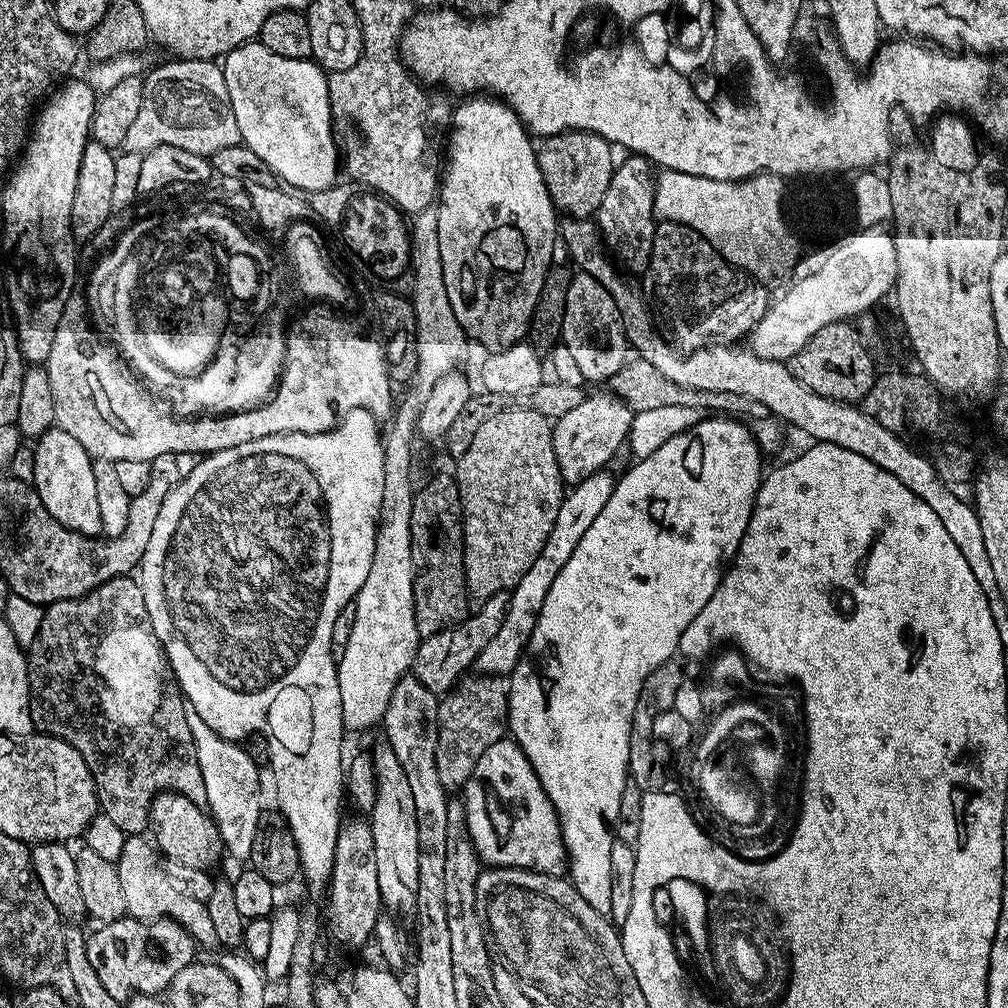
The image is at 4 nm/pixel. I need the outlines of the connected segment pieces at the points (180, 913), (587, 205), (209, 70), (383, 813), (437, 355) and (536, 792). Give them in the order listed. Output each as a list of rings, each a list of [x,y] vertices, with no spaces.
[[[140,834],[129,835],[122,846],[122,854],[115,863],[118,878],[122,882],[122,894],[126,894],[127,915],[141,922],[168,917],[181,924],[192,935],[197,945],[215,945],[216,935],[206,904],[194,901],[174,886],[171,875],[160,865],[162,856],[157,845],[151,839],[148,841],[143,840],[144,838]]]
[[[559,132],[539,141],[536,161],[557,213],[573,220],[595,217],[598,206],[602,206],[606,186],[610,186],[614,167],[612,152],[613,145],[593,132]]]
[[[169,59],[169,64],[160,64],[143,77],[144,93],[142,106],[139,107],[138,118],[132,123],[122,145],[123,151],[148,152],[154,146],[182,146],[182,150],[190,150],[190,154],[211,158],[216,151],[228,147],[228,140],[241,143],[238,122],[234,118],[234,110],[230,106],[230,94],[226,94],[226,78],[223,67],[216,60]]]
[[[380,742],[376,750],[371,753],[373,770],[375,772],[376,782],[376,800],[375,804],[370,809],[370,823],[372,826],[372,833],[376,839],[376,861],[378,862],[378,888],[381,897],[381,903],[388,909],[388,907],[396,912],[411,913],[415,909],[416,903],[416,889],[418,888],[418,822],[414,814],[414,797],[410,794],[410,782],[406,782],[406,770],[402,770],[402,762],[398,762],[398,754],[394,754],[394,750],[387,742]]]
[[[432,210],[419,213],[410,224],[412,263],[410,271],[416,276],[414,307],[416,310],[416,376],[431,386],[447,372],[457,367],[464,356],[466,333],[454,318],[454,310],[446,298],[446,286],[442,278],[442,254],[438,250],[438,222]]]
[[[505,738],[490,746],[477,760],[473,773],[462,787],[466,826],[485,865],[494,868],[526,868],[547,876],[564,876],[568,867],[568,852],[564,848],[564,833],[554,806],[540,781],[540,775],[530,766],[519,744]]]

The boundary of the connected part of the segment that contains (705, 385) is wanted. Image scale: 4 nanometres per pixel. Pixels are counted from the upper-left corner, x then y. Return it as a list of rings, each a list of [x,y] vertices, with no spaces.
[[[643,295],[628,296],[622,319],[624,335],[627,336],[629,345],[635,351],[636,348],[640,351],[637,352],[639,359],[650,362],[650,366],[658,366],[658,370],[662,370],[662,374],[666,374],[670,382],[694,390],[727,392],[732,398],[745,396],[746,399],[769,408],[773,412],[769,413],[785,425],[788,423],[801,428],[809,436],[809,441],[854,450],[854,454],[862,454],[862,458],[874,462],[874,466],[894,474],[902,488],[908,489],[911,495],[922,498],[922,502],[926,502],[926,506],[930,506],[930,510],[938,514],[942,526],[946,526],[946,534],[950,534],[950,538],[954,538],[954,546],[962,550],[962,558],[966,558],[966,563],[970,565],[974,578],[978,578],[981,589],[988,590],[993,587],[994,569],[990,566],[990,558],[986,554],[986,542],[982,542],[982,526],[976,517],[975,507],[969,501],[967,504],[962,497],[955,496],[948,489],[947,482],[940,477],[941,469],[929,457],[928,461],[926,457],[919,456],[906,441],[900,440],[904,438],[886,430],[851,403],[840,403],[812,393],[798,378],[792,376],[791,370],[783,363],[756,357],[747,347],[711,344],[709,348],[681,354],[654,327],[653,313]]]

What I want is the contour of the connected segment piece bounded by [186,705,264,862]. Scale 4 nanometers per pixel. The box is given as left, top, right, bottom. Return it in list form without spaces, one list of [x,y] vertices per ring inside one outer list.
[[[195,705],[186,706],[186,718],[206,784],[206,808],[216,824],[219,841],[234,859],[249,861],[256,828],[264,813],[260,804],[259,765],[239,743],[224,739],[211,730],[199,716]]]

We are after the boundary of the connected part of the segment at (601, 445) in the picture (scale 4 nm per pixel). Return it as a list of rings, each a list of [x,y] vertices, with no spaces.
[[[604,390],[598,396],[587,395],[585,399],[574,406],[574,410],[569,410],[567,414],[562,414],[552,426],[552,441],[554,442],[554,458],[560,467],[560,475],[569,485],[582,483],[586,478],[590,478],[594,473],[607,469],[612,459],[616,456],[616,451],[625,447],[628,439],[628,431],[631,428],[633,413],[626,402],[622,402],[617,396],[613,396],[611,391]]]

